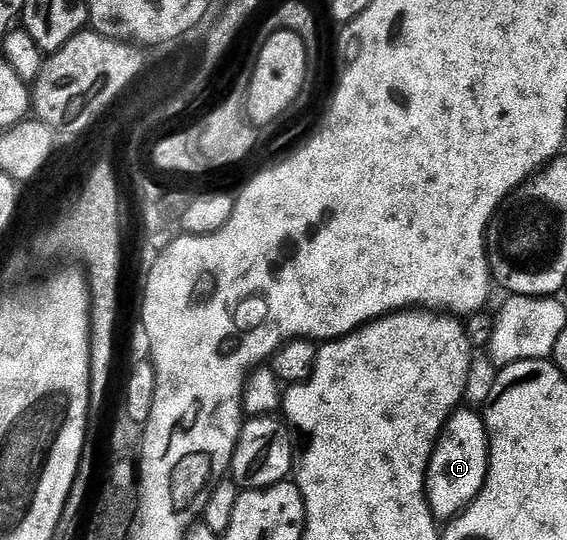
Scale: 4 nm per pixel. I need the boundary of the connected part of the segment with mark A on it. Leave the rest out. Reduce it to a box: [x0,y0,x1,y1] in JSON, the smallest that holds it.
[428,408,488,523]

